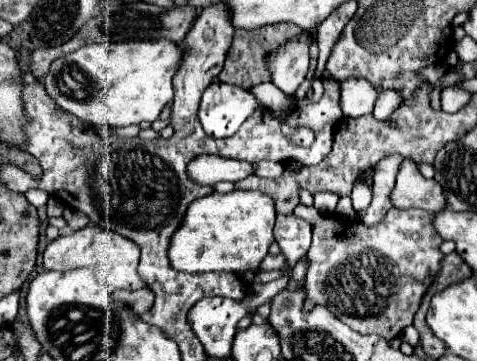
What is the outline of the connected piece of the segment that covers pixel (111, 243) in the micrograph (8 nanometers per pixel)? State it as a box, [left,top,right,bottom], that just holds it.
[43,224,147,294]

